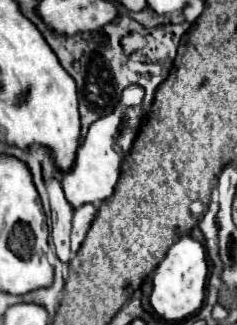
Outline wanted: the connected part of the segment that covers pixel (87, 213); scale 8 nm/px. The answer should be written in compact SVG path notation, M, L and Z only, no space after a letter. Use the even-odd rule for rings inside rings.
M84 204L74 212L74 220L72 220L72 252L78 252L82 238L86 236L92 220L96 216L96 208L92 204Z

